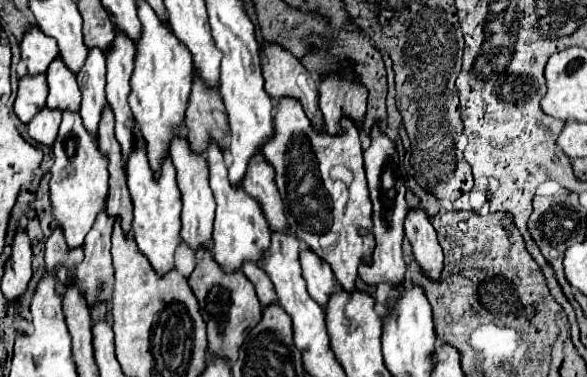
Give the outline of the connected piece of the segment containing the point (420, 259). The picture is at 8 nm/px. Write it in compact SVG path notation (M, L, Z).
M419 208L405 218L405 236L411 242L413 256L429 280L439 282L443 270L443 250L437 242L435 228L427 220L427 214Z

